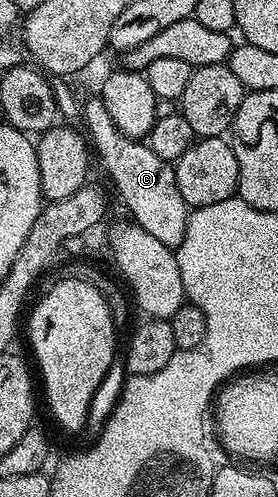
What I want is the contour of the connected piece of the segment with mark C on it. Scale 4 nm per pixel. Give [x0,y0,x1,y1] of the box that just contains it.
[81,96,189,248]

